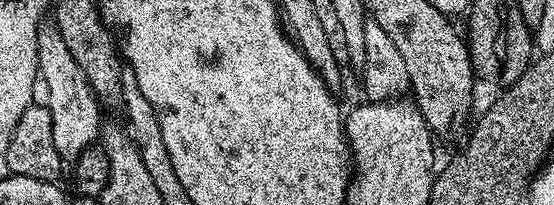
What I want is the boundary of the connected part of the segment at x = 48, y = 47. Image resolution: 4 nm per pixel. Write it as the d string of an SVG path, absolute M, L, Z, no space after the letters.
M42 22L37 30L37 70L40 82L43 87L45 83L45 91L49 94L47 106L55 129L55 149L62 164L72 165L85 149L98 142L103 130L103 107L87 81L87 73L83 73L79 61L71 57L71 49L67 49L67 41L63 41L63 33L59 33L56 22Z

